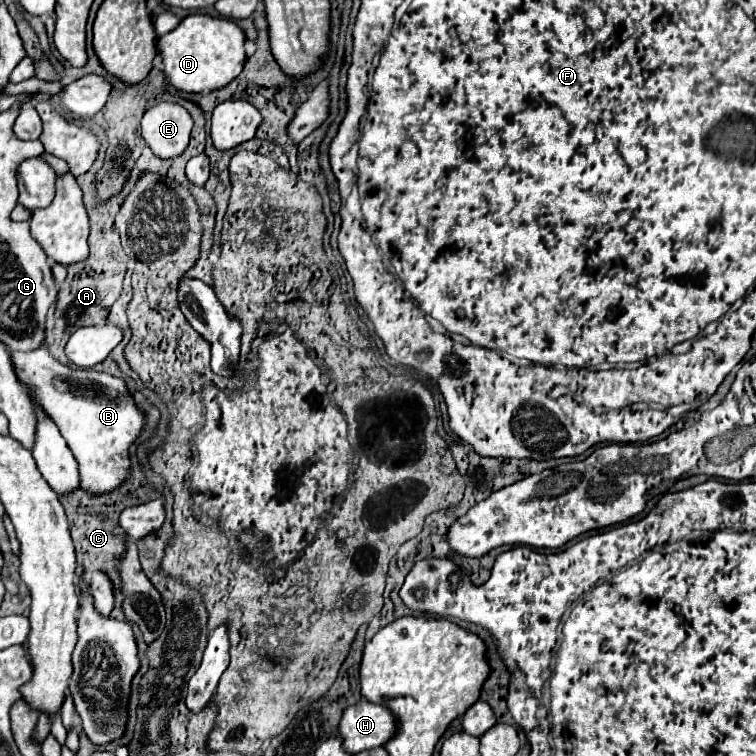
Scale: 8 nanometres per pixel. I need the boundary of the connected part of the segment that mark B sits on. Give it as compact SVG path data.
M47 346L33 350L33 352L9 352L13 360L13 368L17 372L17 380L27 388L29 398L33 404L43 408L43 412L55 422L61 436L65 438L69 450L79 462L79 474L81 474L81 488L91 496L103 496L115 492L131 474L131 444L141 434L147 416L143 410L137 408L133 396L127 390L127 384L123 378L117 378L107 372L97 370L83 370L75 366L65 366L59 360L55 360Z

